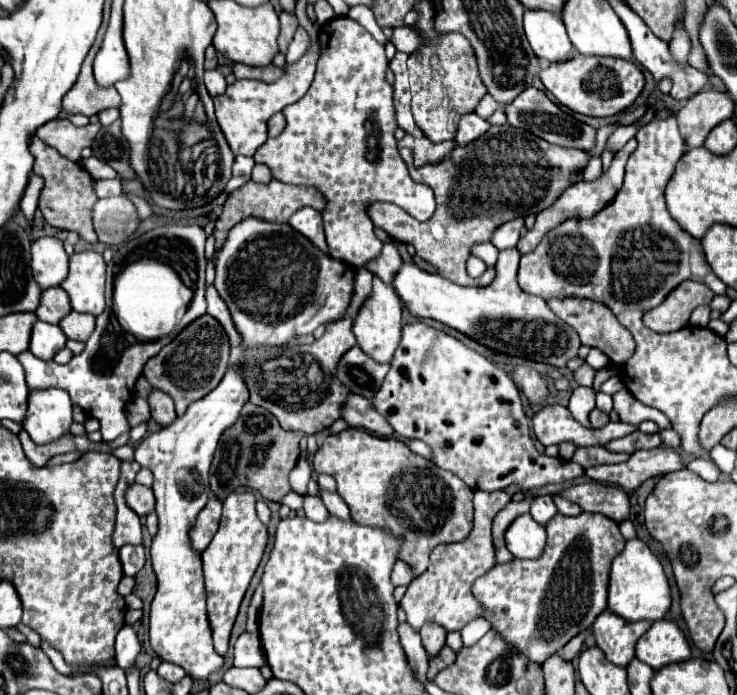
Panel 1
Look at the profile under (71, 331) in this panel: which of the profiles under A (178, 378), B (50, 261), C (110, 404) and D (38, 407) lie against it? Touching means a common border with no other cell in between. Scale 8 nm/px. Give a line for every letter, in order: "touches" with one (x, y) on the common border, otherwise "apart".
A: apart
B: apart
C: touches (92, 331)
D: apart

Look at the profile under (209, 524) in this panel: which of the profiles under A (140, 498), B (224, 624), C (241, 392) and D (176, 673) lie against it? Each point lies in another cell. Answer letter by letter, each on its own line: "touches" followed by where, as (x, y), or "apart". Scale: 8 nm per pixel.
A: apart
B: touches (217, 528)
C: touches (193, 524)
D: apart

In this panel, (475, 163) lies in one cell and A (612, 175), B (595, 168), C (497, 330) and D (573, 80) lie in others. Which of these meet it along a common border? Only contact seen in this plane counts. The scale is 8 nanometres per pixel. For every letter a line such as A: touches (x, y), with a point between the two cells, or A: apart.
A: touches (554, 201)
B: touches (586, 163)
C: touches (468, 285)
D: apart

